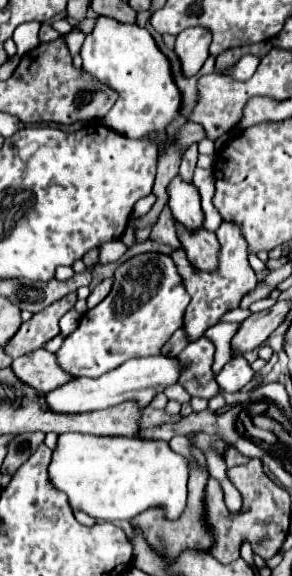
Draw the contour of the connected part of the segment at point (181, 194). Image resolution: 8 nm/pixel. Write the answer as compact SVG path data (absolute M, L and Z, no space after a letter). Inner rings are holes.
M175 176L167 186L169 208L177 222L187 226L189 230L203 226L203 210L199 202L199 192L193 184L183 182L181 176Z

